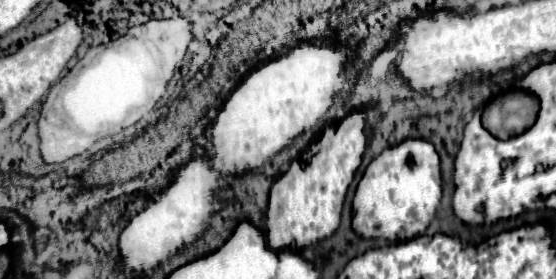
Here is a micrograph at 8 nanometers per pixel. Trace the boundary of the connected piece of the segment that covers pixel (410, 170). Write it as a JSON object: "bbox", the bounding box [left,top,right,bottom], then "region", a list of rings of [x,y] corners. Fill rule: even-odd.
{"bbox":[353,138,441,242],"region":[[[407,138],[383,150],[365,170],[353,198],[353,230],[363,238],[385,238],[391,242],[411,240],[425,234],[441,202],[441,160],[427,140]]]}

